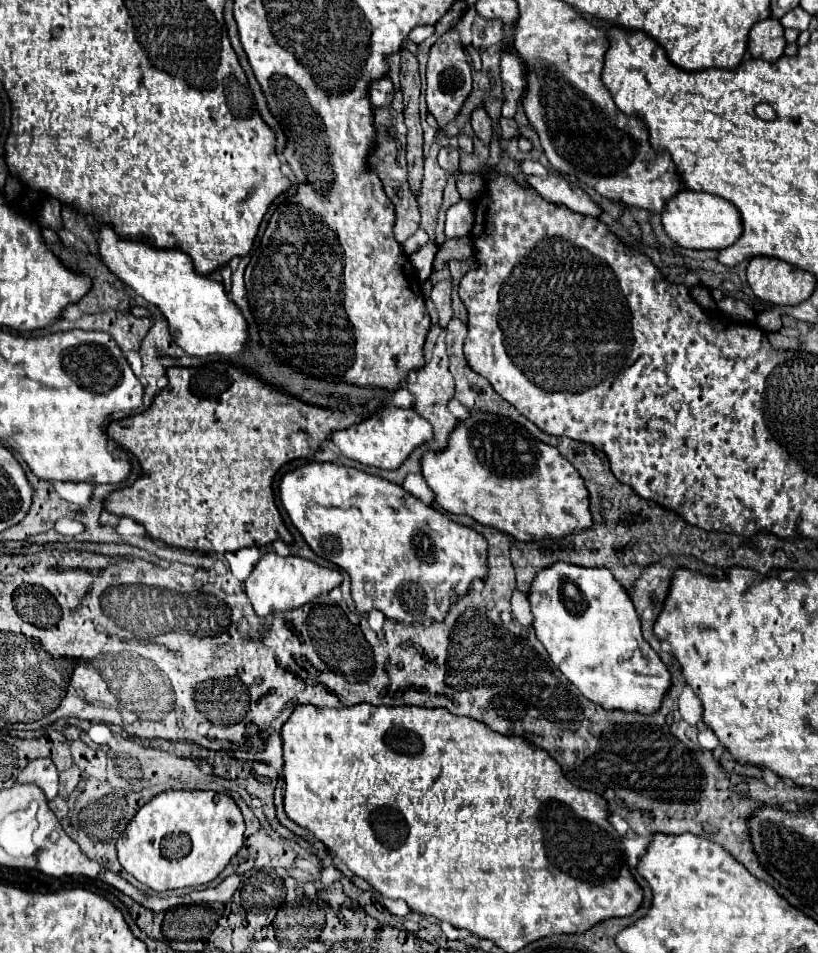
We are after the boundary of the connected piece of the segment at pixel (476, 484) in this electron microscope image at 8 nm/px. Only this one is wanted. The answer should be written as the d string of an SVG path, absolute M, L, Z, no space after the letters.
M469 410L469 418L459 420L449 438L451 442L447 444L447 450L429 450L421 458L421 474L427 486L433 490L435 502L447 512L467 514L479 524L507 532L515 540L523 542L561 538L575 530L585 530L591 526L589 492L577 470L555 448L539 442L511 418L481 410Z

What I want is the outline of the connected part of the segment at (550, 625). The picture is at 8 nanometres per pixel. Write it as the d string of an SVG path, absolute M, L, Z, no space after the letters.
M555 562L555 566L547 566L543 570L539 570L539 574L535 574L533 582L531 582L531 590L529 590L529 604L531 604L531 614L533 614L533 630L539 638L539 642L545 646L545 650L549 652L553 664L567 676L567 680L571 684L575 684L579 688L579 692L589 698L591 702L603 706L603 708L621 708L627 712L643 712L643 714L651 714L659 708L663 694L669 690L671 686L671 674L667 670L667 666L661 662L661 658L655 654L655 650L643 640L641 636L641 622L639 616L633 608L633 602L629 598L629 594L625 592L625 588L613 578L613 574L607 568L585 568L585 566L571 566L565 562Z

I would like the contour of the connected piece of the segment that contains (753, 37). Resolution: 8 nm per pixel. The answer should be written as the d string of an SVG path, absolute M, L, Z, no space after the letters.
M767 18L751 28L747 48L753 58L775 62L783 54L785 44L787 42L783 38L783 26L779 24L779 20Z

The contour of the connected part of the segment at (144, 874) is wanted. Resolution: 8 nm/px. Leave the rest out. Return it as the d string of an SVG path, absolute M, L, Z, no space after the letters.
M211 790L161 792L155 798L151 798L145 806L141 806L139 812L133 816L133 820L127 824L123 836L117 842L117 856L125 872L133 874L143 886L155 892L165 892L185 886L201 886L215 880L229 864L229 860L241 850L243 830L245 824L239 806L231 796L223 792L211 792Z

